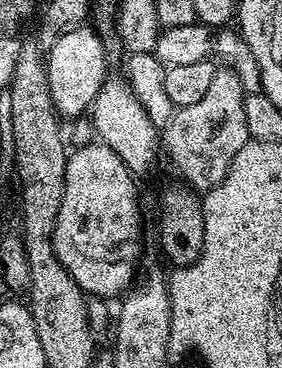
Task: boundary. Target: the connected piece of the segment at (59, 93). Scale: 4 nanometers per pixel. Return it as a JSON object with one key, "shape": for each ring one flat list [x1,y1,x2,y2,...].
{"shape":[[83,25,72,29,72,33,64,33,60,41,56,41,48,49,46,60,46,76,48,89,52,93,54,109,63,120,74,119,91,110,94,98,106,84,106,49,102,39,90,28]]}

